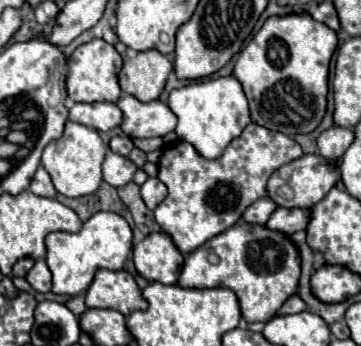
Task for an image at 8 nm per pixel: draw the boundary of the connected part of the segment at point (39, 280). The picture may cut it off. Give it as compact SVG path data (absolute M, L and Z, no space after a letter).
M37 259L25 279L31 283L33 291L39 291L39 293L51 291L51 271L49 271L45 259Z

